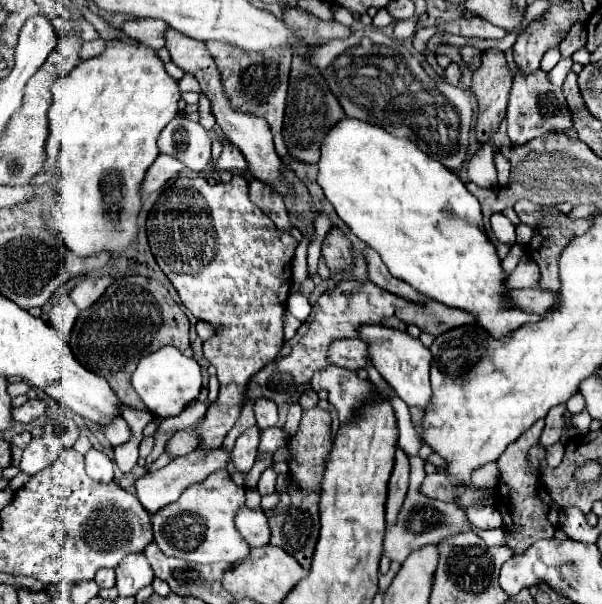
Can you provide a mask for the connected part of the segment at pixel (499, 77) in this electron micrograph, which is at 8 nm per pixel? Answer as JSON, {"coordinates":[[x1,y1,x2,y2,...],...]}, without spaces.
{"coordinates":[[486,49,472,81,472,89,478,99,476,135,482,143,486,143,506,117,508,95,512,89,512,71,508,67,506,55,498,49]]}

